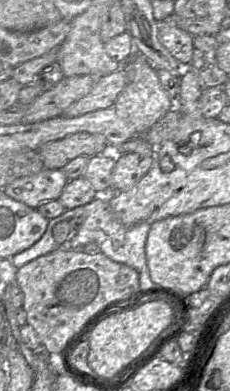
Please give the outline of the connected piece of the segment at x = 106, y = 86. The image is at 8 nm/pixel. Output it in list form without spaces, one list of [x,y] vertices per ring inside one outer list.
[[[126,67],[98,77],[90,92],[71,104],[61,116],[79,116],[114,106],[119,93],[129,82]]]

